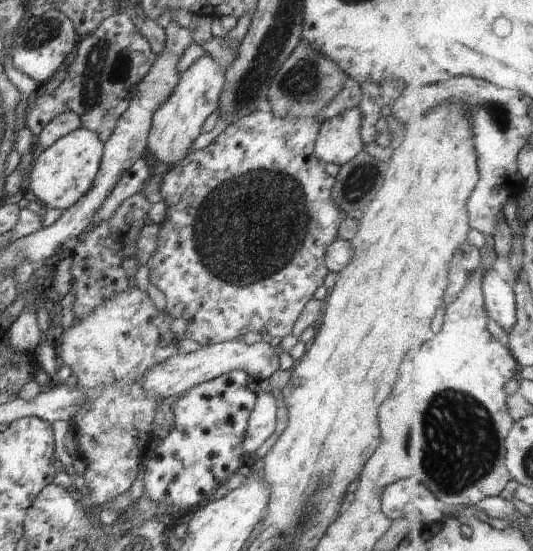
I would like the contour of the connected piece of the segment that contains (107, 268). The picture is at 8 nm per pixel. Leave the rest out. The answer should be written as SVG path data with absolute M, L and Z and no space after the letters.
M140 188L138 194L124 200L116 208L116 214L112 214L112 218L92 226L88 234L83 233L71 244L70 274L72 274L72 294L74 294L72 312L75 320L80 321L88 314L92 314L94 308L100 306L104 300L110 300L116 294L136 287L135 275L139 270L136 240L145 226L144 218L152 205L143 195L144 191L145 188Z

